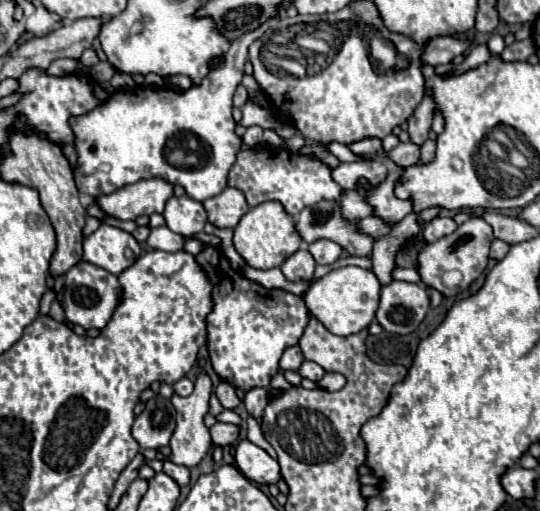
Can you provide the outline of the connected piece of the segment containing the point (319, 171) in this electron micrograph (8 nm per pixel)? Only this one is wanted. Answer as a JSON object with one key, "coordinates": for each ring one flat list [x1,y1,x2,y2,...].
{"coordinates":[[266,145,240,149,232,169,228,171,228,185,244,193,250,209,266,201,278,201,290,217,296,217,308,205,322,199,338,199,344,193,344,189,332,181,332,169,316,155,290,153,284,147]]}

